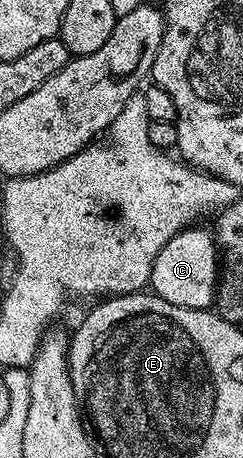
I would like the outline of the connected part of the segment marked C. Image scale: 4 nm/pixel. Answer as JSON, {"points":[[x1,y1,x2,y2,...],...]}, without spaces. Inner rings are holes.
{"points":[[200,226,188,227,162,245,162,253,154,257,154,269,150,269,148,282,151,294,162,301,170,301,170,305,182,305,186,309,206,311,216,301,218,248,215,234]]}

